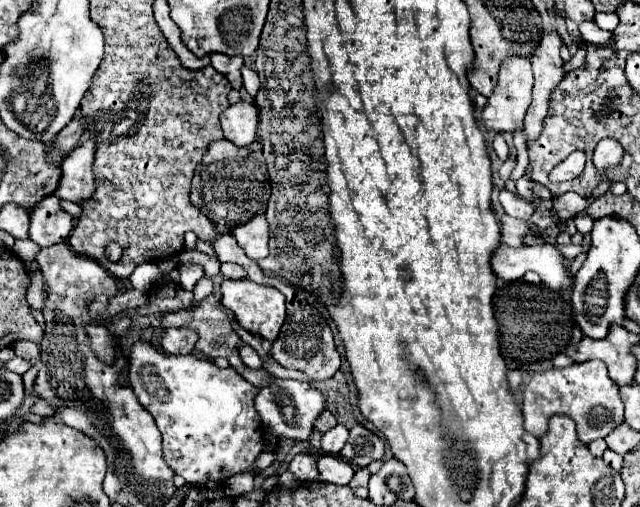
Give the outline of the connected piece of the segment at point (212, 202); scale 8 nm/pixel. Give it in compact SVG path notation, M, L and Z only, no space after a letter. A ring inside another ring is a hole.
M214 141L212 147L206 151L202 157L202 165L196 167L196 173L192 177L192 187L190 187L190 201L208 217L216 227L232 227L232 225L242 225L248 223L256 213L266 211L266 203L270 197L270 177L266 171L266 161L262 155L262 145L254 141L248 147L236 147L230 141Z

